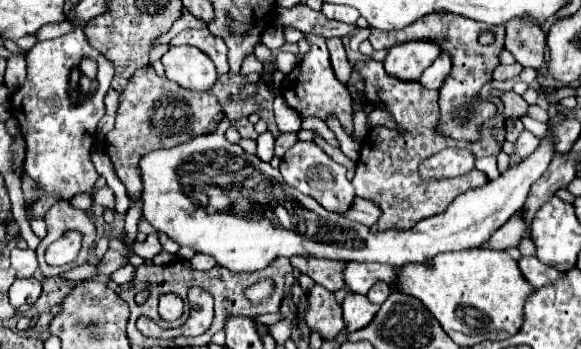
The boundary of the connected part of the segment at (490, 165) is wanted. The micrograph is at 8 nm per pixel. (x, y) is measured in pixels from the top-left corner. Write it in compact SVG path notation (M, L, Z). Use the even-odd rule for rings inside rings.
M496 156L476 159L475 168L485 172L489 180L496 180L501 175L498 171Z

